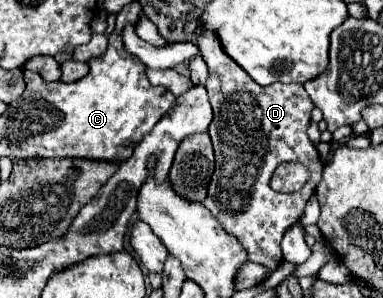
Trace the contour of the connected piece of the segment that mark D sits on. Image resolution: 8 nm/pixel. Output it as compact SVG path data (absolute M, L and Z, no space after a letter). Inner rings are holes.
M200 33L198 49L208 65L206 91L214 109L208 133L216 155L208 197L202 205L226 233L240 241L248 253L248 261L264 265L268 275L272 275L282 263L280 241L286 229L300 221L322 177L324 161L306 135L314 103L302 85L272 83L270 87L260 87L256 81L248 79L248 73L228 59L212 33ZM284 161L298 161L310 169L310 181L298 193L276 193L268 185L276 165Z

